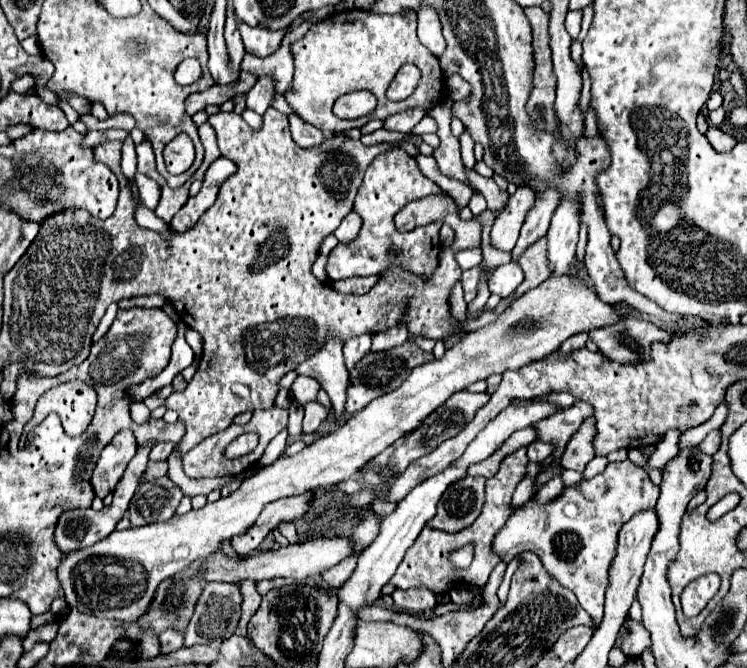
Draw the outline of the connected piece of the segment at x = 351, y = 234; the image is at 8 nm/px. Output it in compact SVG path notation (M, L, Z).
M350 212L344 220L342 220L342 224L334 230L334 236L338 238L338 242L342 242L342 244L346 244L348 240L354 240L356 238L356 232L360 230L360 218L354 214L354 212Z

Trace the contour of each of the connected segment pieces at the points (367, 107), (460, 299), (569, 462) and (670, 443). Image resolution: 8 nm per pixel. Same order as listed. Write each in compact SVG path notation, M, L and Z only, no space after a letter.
M356 90L340 96L334 104L334 114L340 118L362 118L376 110L376 96L368 90Z
M456 282L454 288L450 290L449 305L453 320L463 322L468 318L468 314L466 314L466 302L464 302L464 294L462 294L462 284L460 282Z
M592 416L586 418L580 424L580 428L574 432L574 436L568 440L566 454L562 458L562 468L584 472L584 466L594 458L594 452L592 452L592 436L596 434L594 424L596 422L592 420Z
M668 432L668 434L664 436L664 440L658 442L656 452L654 452L648 460L650 467L662 470L664 464L678 454L678 448L676 448L678 436L680 436L680 432Z

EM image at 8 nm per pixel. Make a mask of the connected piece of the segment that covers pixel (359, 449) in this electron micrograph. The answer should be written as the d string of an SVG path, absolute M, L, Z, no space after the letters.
M548 278L538 288L516 298L514 304L508 306L492 324L468 332L458 344L450 346L440 360L414 368L400 388L372 400L332 434L308 444L296 456L280 456L274 464L264 466L260 472L246 478L230 496L220 498L218 502L208 502L204 508L190 510L182 516L174 514L172 520L166 522L128 528L122 532L114 530L94 546L64 552L58 566L58 580L70 608L96 618L138 620L144 608L148 608L156 586L164 578L182 572L194 560L210 556L218 550L222 540L230 540L232 536L246 532L262 512L264 504L348 480L372 456L380 454L406 432L412 432L454 392L464 390L468 384L484 380L490 374L502 374L542 360L556 352L566 338L616 324L620 318L622 312L614 304L602 302L600 296L582 282L582 278Z

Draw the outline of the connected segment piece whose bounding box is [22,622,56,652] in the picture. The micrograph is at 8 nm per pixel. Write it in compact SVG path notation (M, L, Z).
M48 622L48 624L32 630L32 632L26 636L26 640L22 642L24 652L28 652L36 642L50 642L54 636L56 636L56 622L52 622L52 624Z

